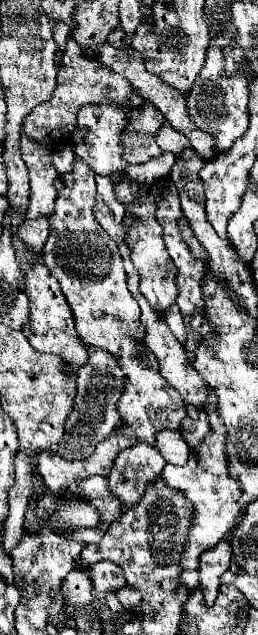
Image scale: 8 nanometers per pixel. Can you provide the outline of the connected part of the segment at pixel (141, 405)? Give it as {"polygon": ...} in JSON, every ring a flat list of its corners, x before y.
{"polygon":[[101,101,97,105,85,105,77,113,77,129,71,135,75,149,75,165,67,175,55,179,57,203,55,213,49,217,51,229,45,247,43,259,53,277,59,281,63,295,73,311,75,327,81,341,87,347,97,347,107,353,117,355,119,367,125,373,125,387,117,409,121,413,123,427,119,429,119,439,123,441,101,441,97,451,85,459,65,459,53,451,41,451,37,455,39,473,45,479,45,485,53,493,63,493,69,485,77,485,91,475,109,477,113,459,125,447,135,445,137,441,155,445,155,433,159,429,179,429,185,417,185,401,181,395,159,375,159,365,151,351,139,351,135,341,143,341,145,327,141,325,141,311,133,293,127,287,127,275,123,269,121,253,97,223,93,215,95,207,95,177,111,175,111,171,125,171,127,161,121,157,119,133,127,125,129,109,121,107,115,101]]}

